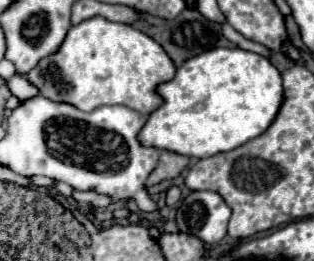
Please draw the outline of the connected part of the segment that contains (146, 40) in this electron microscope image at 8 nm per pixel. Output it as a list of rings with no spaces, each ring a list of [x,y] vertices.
[[[103,17],[73,25],[59,53],[55,53],[55,57],[45,57],[27,73],[27,79],[39,87],[41,95],[53,101],[67,101],[79,109],[125,105],[143,115],[149,115],[163,105],[157,87],[173,77],[175,65],[159,43],[131,25],[113,23]]]

